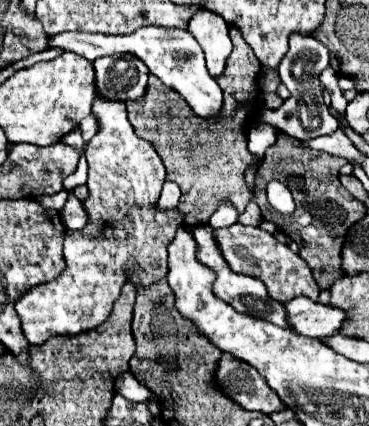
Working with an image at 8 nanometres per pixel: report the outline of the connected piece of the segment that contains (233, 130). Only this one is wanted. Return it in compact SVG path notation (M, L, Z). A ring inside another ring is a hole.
M231 28L229 34L231 34L231 42L233 42L233 52L227 58L227 66L225 66L223 74L217 80L221 90L223 90L223 108L221 108L223 112L217 114L215 120L207 120L207 118L197 116L189 108L189 104L173 88L167 88L157 76L149 76L147 96L143 96L143 100L127 104L127 116L129 116L131 126L135 128L135 134L137 134L137 126L139 126L139 130L143 132L143 138L147 142L151 142L155 152L161 156L161 160L167 168L167 180L177 182L179 188L181 188L179 208L181 208L181 212L185 212L185 224L187 226L207 224L209 216L217 210L221 200L231 200L235 204L235 208L239 210L239 214L243 214L249 200L255 198L251 188L245 182L245 170L257 162L255 154L251 154L247 150L245 128L249 126L251 118L257 114L257 108L259 108L259 96L261 96L259 72L261 72L261 64L259 64L259 60L255 60L255 54L251 52L251 46L243 40L239 28Z

